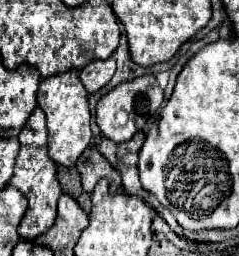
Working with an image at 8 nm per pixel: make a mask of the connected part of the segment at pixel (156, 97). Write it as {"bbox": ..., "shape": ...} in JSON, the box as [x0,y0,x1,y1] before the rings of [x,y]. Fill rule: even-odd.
{"bbox":[97,75,163,143],"shape":[[[141,75],[133,81],[127,81],[123,85],[117,85],[107,95],[103,95],[97,103],[97,125],[103,131],[103,135],[115,143],[129,141],[141,127],[147,123],[151,115],[157,113],[157,109],[163,103],[163,89],[159,87],[155,75]]]}

